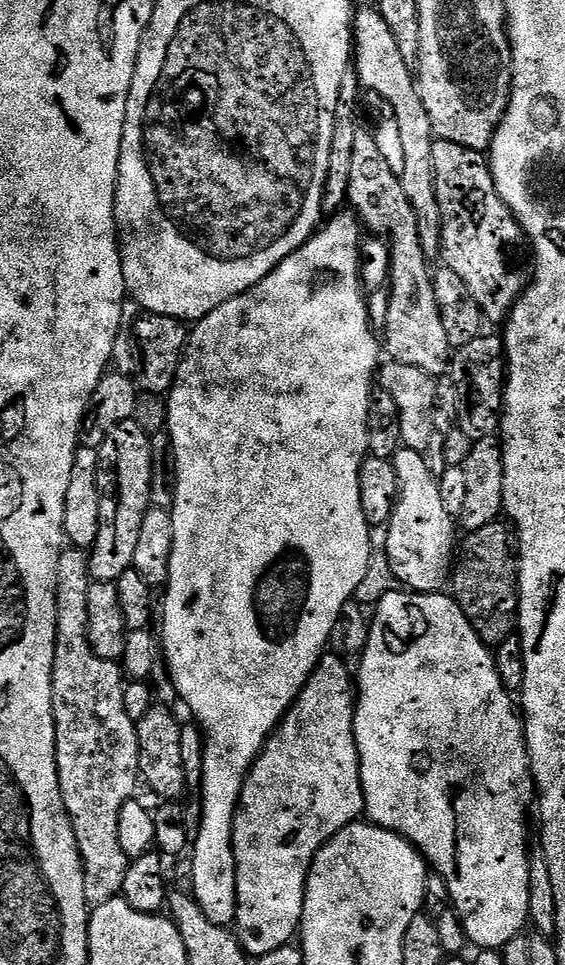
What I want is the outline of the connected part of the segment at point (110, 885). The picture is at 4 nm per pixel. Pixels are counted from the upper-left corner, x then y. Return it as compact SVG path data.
M72 546L60 558L60 590L58 603L60 619L57 621L56 658L52 675L52 705L56 714L56 761L60 766L60 786L68 806L76 840L80 843L80 857L84 861L84 885L89 905L105 904L121 895L128 873L130 857L122 850L118 840L118 818L122 806L137 795L136 783L141 783L140 739L138 724L128 713L128 700L124 697L125 673L114 660L103 660L88 641L88 556Z

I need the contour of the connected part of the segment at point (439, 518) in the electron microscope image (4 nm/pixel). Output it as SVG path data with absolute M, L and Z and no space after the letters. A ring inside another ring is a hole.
M400 448L392 456L396 471L404 476L404 488L410 492L408 508L397 507L388 523L388 558L393 574L415 592L443 591L450 582L456 561L458 524L442 501L439 479L432 472L423 452Z

